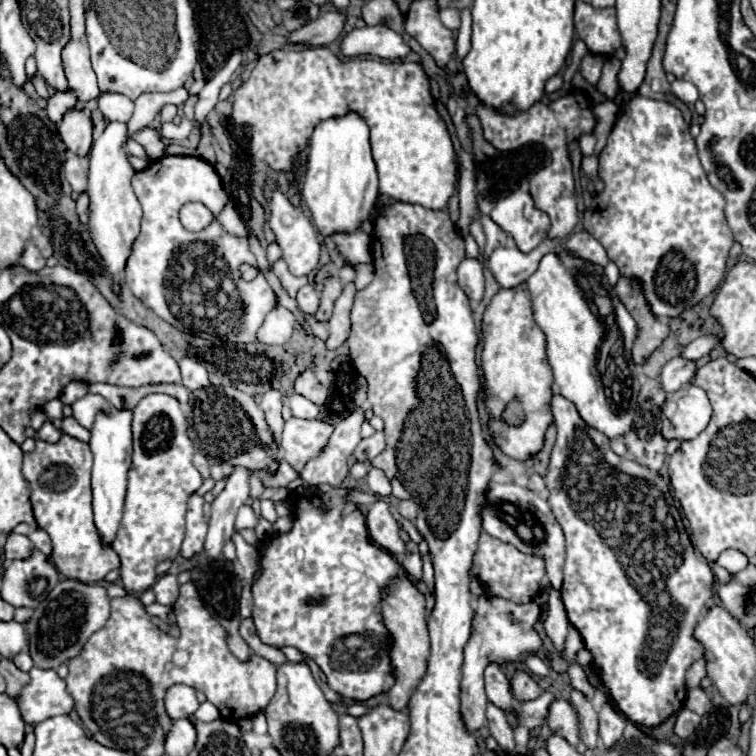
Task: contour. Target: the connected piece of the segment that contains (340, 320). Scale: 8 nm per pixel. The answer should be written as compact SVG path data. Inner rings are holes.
M345 284L341 296L337 298L335 302L335 310L333 310L333 316L331 320L327 322L329 326L329 340L327 340L327 348L329 350L335 350L339 348L349 332L351 332L351 320L349 320L349 312L351 312L351 306L353 306L353 298L355 298L355 284Z

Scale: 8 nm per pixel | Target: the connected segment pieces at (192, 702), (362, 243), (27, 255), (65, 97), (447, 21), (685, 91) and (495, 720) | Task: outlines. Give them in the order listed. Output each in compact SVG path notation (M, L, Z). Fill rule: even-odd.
M175 684L167 690L165 696L165 708L167 714L177 720L177 718L187 718L191 714L195 714L195 710L199 708L197 696L195 696L195 688L185 686L185 684Z
M359 228L353 234L335 234L337 248L349 264L369 264L371 262L371 238Z
M29 242L27 248L25 248L25 252L23 252L23 256L21 256L21 262L19 262L19 264L25 266L27 270L37 272L37 270L41 270L41 268L45 266L45 258L41 256L39 248L37 248L33 242Z
M67 88L65 92L55 92L47 100L47 116L51 122L59 122L67 110L71 110L77 102L77 92Z
M445 8L445 10L441 10L441 22L447 28L457 30L459 28L459 10L457 8Z
M676 79L671 84L671 92L685 104L693 104L699 98L697 88L687 80Z
M487 704L487 720L489 720L491 736L497 740L497 744L505 754L511 754L515 750L515 740L513 740L513 730L507 722L505 712L493 704Z

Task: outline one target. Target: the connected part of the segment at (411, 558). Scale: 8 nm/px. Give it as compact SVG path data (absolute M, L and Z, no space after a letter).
M405 554L403 558L401 558L401 564L403 564L403 568L407 570L407 574L409 576L413 576L413 578L421 578L421 558L419 558L419 554Z

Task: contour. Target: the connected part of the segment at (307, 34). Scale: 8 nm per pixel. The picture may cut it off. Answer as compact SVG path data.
M341 10L325 12L317 20L311 20L303 28L291 32L289 40L307 44L307 46L327 46L341 36L345 20L347 20L347 14Z

